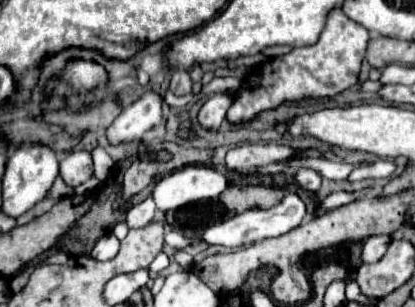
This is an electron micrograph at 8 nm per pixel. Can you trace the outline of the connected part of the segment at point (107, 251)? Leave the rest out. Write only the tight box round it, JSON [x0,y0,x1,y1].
[91,234,119,262]

